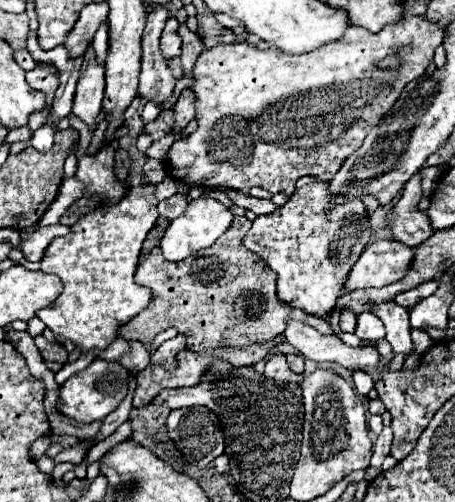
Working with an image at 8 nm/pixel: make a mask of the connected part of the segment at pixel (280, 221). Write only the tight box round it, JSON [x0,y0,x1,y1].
[244,178,370,318]

